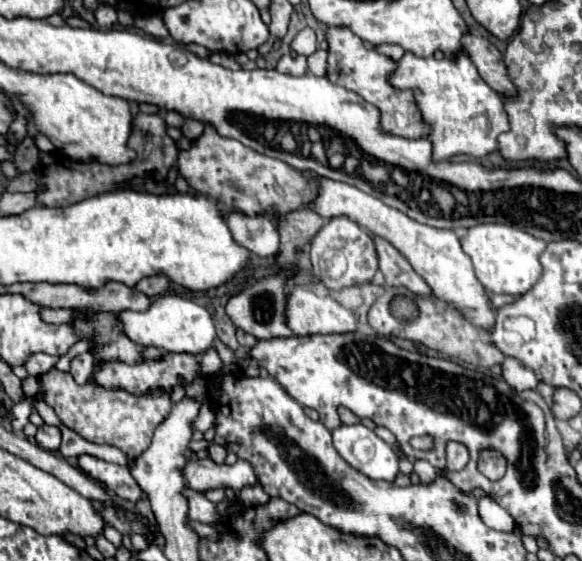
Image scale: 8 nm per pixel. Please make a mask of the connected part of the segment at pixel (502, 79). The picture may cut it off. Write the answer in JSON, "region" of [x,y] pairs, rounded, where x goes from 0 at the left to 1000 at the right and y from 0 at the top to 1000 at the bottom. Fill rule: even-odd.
{"region":[[[801,57],[794,64],[794,86],[801,89],[808,107],[821,121],[825,139],[838,153],[845,153],[863,171],[887,168],[887,157],[880,153],[880,146],[876,146],[876,139],[873,139],[873,132],[866,125],[863,96],[856,93],[856,86],[845,75],[838,75],[838,68],[832,68],[825,61]]]}

